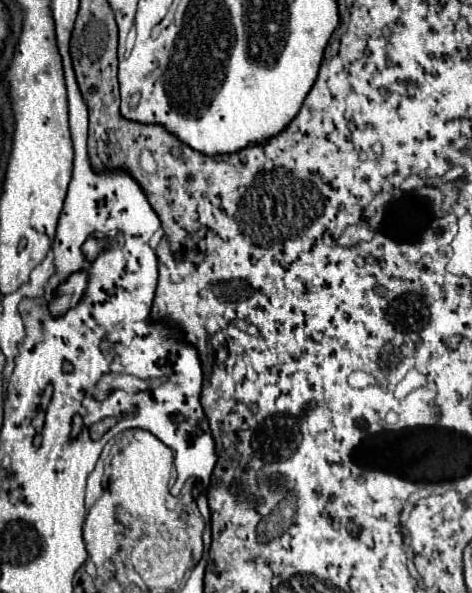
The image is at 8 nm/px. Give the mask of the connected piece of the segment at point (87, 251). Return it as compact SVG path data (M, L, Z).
M89 237L89 239L87 239L85 243L83 243L81 251L83 251L85 259L87 259L87 261L91 261L91 259L97 259L99 251L103 251L103 249L105 249L107 245L109 245L109 239L99 239L99 237Z

